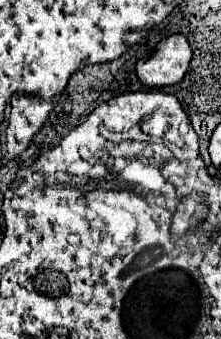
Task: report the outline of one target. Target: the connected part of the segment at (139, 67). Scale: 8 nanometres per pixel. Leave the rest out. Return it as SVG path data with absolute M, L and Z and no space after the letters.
M184 35L162 39L152 57L136 63L136 75L146 87L164 87L178 83L192 59L192 49Z

